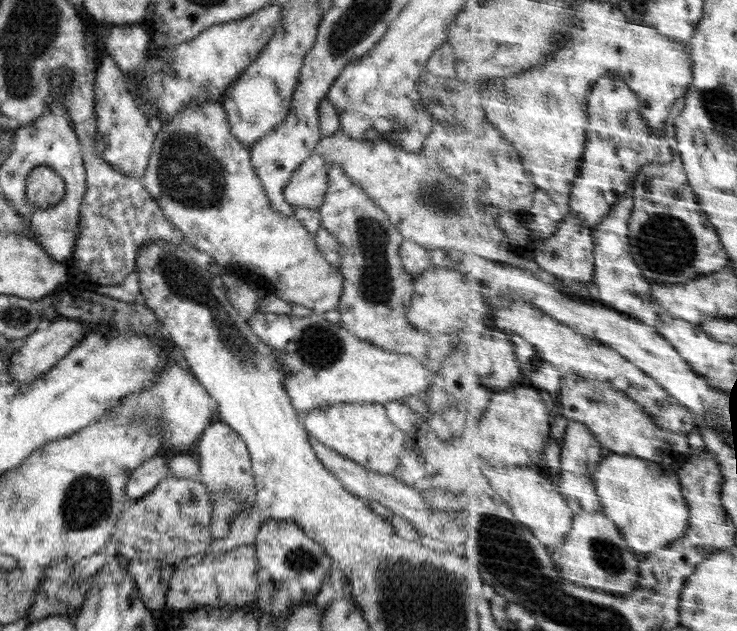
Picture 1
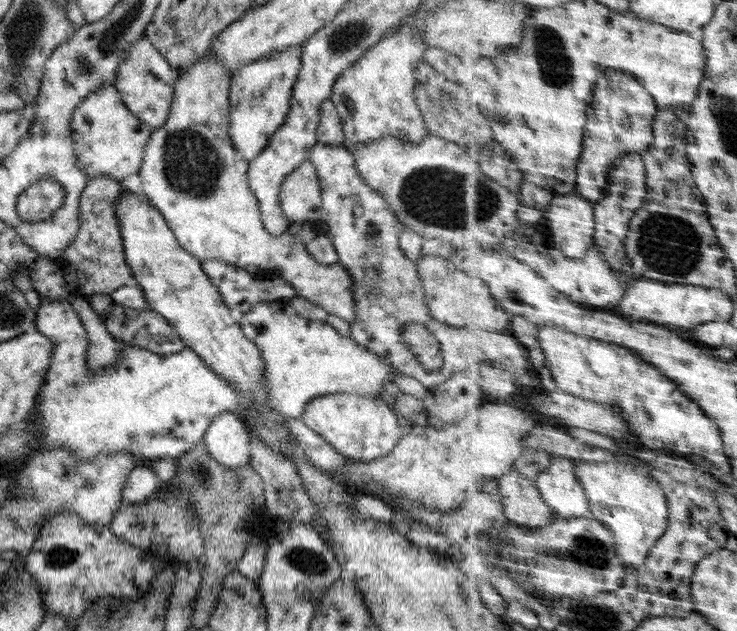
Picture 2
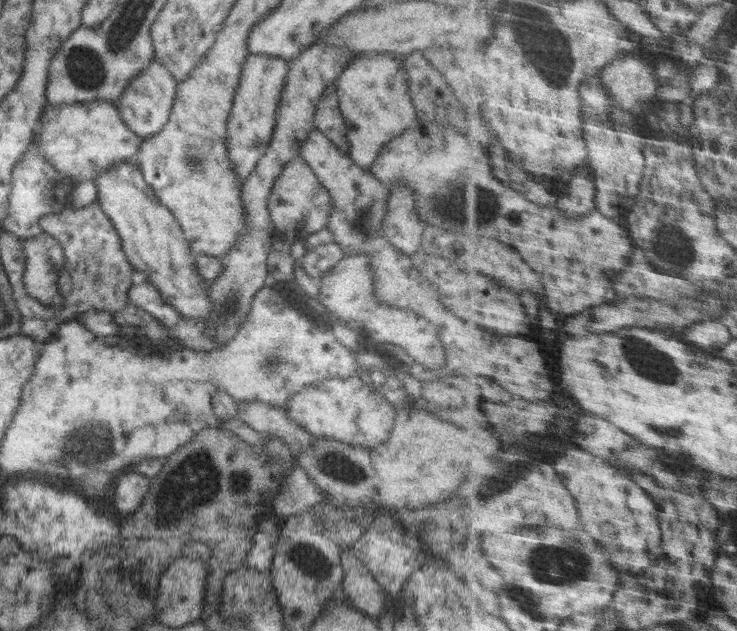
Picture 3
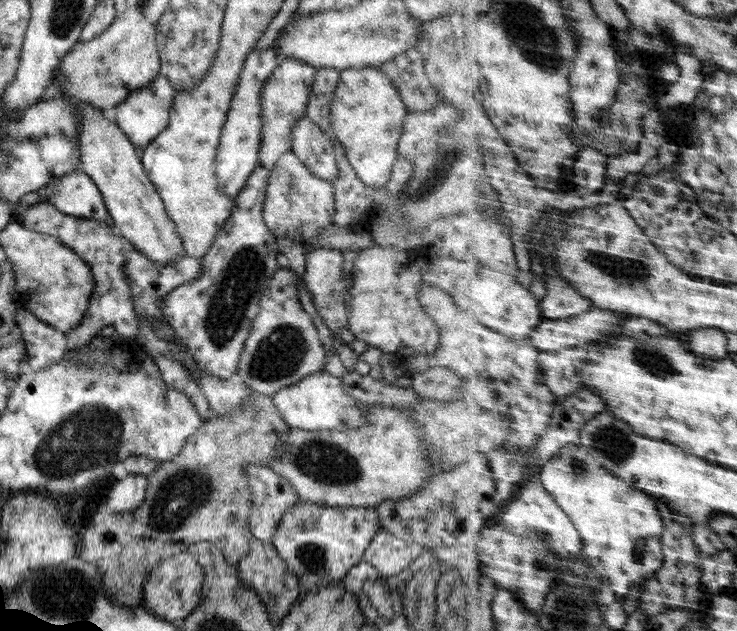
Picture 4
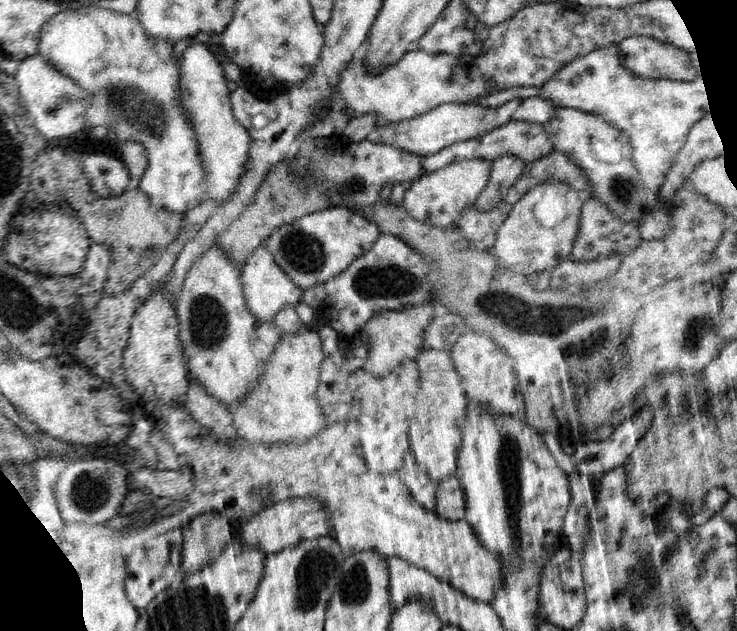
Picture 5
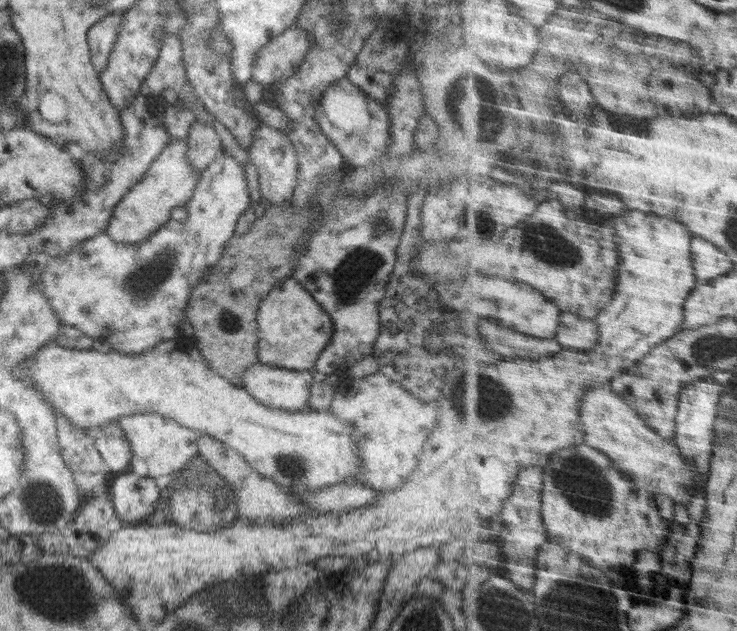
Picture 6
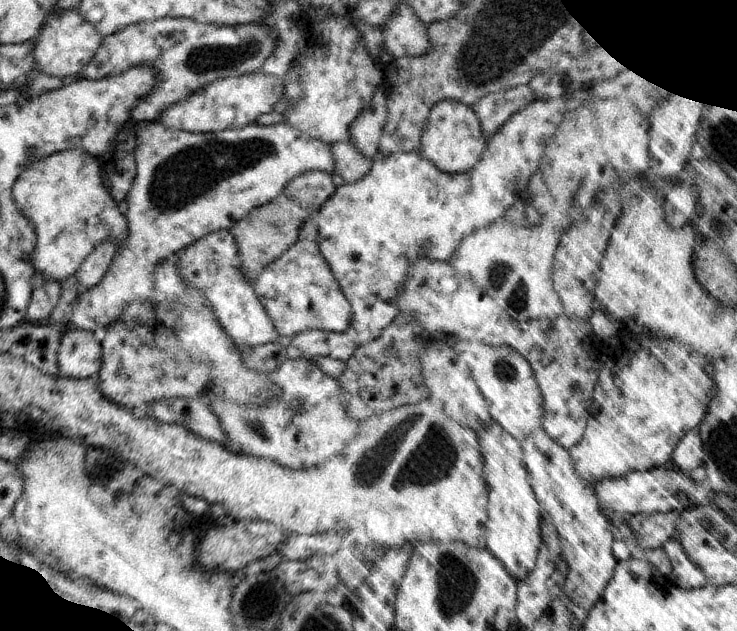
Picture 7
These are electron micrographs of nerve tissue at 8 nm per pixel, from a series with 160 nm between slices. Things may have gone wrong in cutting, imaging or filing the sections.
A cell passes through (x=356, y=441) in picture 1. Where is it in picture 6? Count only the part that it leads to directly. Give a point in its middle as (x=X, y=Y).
(x=282, y=390)

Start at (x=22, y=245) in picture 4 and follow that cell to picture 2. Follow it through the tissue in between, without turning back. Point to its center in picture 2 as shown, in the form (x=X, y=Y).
(x=47, y=280)

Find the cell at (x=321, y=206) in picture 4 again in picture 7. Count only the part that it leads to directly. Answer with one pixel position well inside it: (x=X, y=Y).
(x=365, y=130)

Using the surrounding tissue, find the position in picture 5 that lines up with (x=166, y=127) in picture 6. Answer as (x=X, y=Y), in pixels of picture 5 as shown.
(x=454, y=53)

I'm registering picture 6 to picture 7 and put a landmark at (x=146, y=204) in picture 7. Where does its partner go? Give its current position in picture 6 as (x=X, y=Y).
(x=121, y=339)

